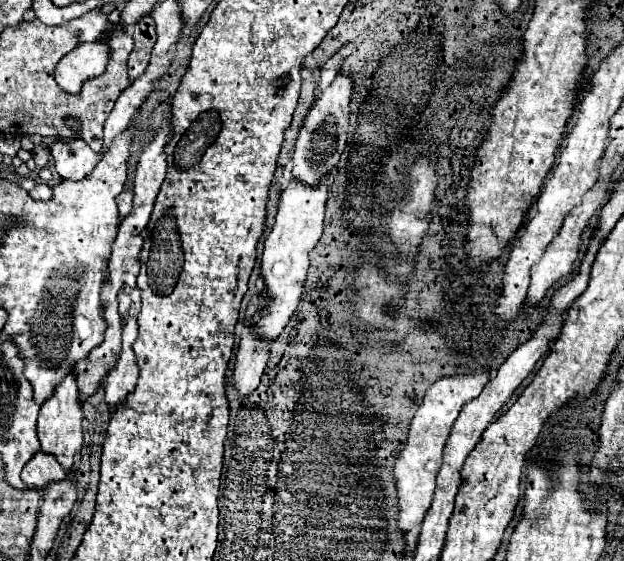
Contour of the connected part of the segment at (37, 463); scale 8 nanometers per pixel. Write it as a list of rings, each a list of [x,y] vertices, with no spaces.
[[[39,451],[21,471],[21,479],[27,487],[41,489],[49,483],[65,479],[65,471],[61,471],[61,465],[57,463],[57,459],[53,459],[53,455],[45,455],[43,451]]]

